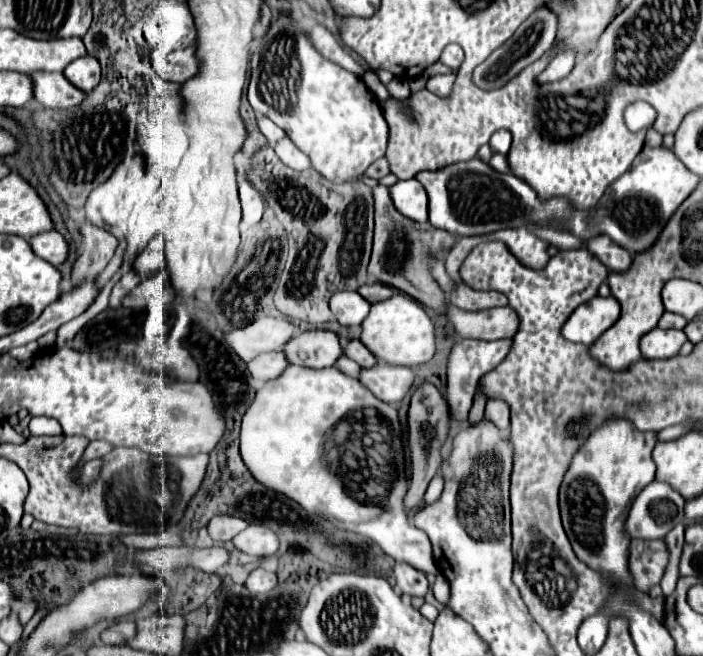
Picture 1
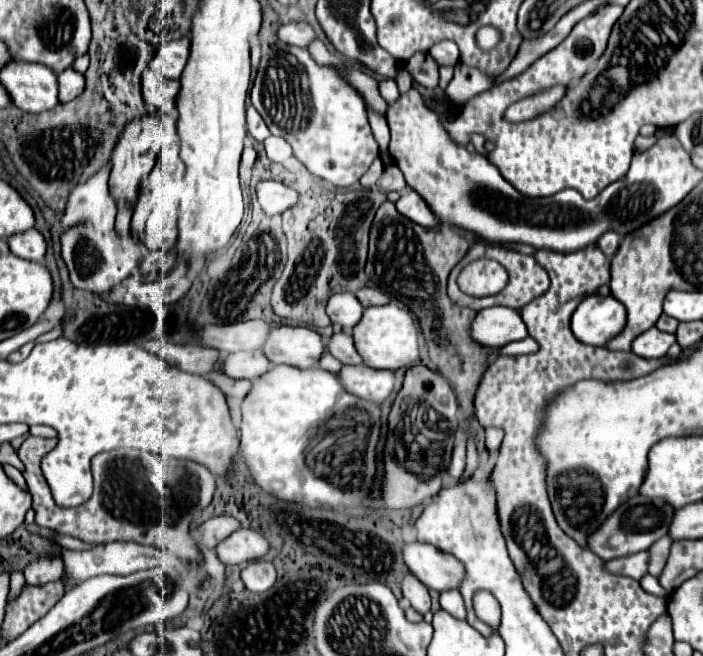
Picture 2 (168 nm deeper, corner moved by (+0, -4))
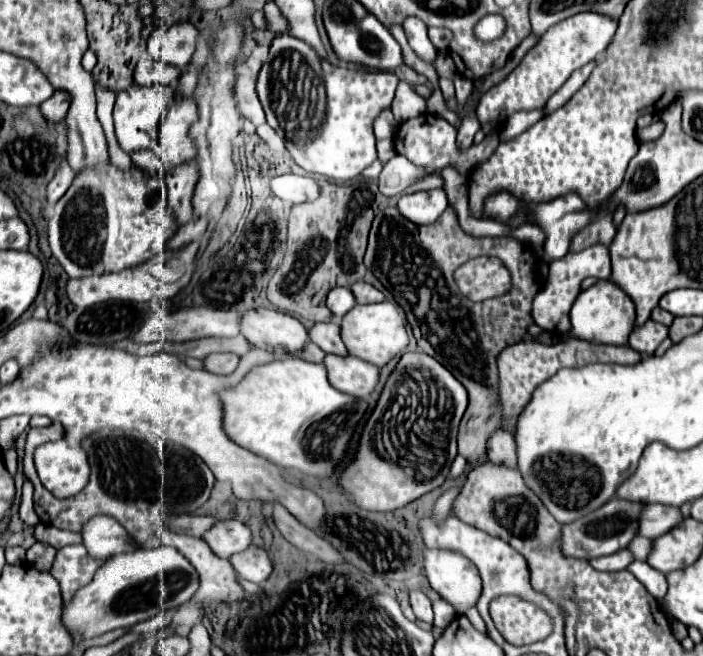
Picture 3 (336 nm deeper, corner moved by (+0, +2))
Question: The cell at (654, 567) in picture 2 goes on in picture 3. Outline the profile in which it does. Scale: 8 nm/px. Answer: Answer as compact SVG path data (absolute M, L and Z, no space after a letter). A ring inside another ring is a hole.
M635 537L635 541L631 541L631 545L627 545L627 549L633 553L635 559L645 561L649 551L651 551L651 539L647 537Z

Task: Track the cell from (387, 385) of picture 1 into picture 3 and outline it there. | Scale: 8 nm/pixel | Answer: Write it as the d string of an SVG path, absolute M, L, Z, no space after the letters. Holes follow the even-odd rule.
M327 355L323 359L323 365L327 369L329 383L337 391L353 395L357 399L367 399L379 379L379 367L351 355Z

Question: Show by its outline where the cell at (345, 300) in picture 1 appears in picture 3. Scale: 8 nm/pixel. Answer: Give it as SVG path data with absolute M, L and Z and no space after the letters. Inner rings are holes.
M335 287L327 295L327 307L337 317L343 317L353 305L355 305L355 297L353 297L351 289L347 289L347 287Z

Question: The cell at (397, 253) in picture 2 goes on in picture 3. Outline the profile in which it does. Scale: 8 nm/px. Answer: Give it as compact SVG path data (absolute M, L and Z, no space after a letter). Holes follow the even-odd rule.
M449 205L435 221L433 225L421 225L421 231L417 225L413 225L409 219L405 219L397 207L387 207L375 215L373 227L369 231L369 247L365 253L365 265L373 271L373 275L383 283L383 287L395 297L395 301L405 309L407 321L411 323L413 335L417 339L417 349L435 357L439 363L443 363L469 391L469 407L463 415L461 427L459 427L459 455L463 455L469 463L479 463L487 455L487 441L495 429L503 429L503 417L499 417L499 371L497 371L497 357L499 353L511 345L519 343L527 335L527 327L533 323L531 317L531 303L533 297L539 293L541 285L545 285L545 279L541 279L541 273L537 273L541 259L537 257L537 251L529 243L521 243L513 237L471 237L467 235L459 221L455 209ZM475 257L497 257L511 273L511 289L501 295L487 299L485 305L475 303L467 299L455 279L453 273L457 267L467 263Z

